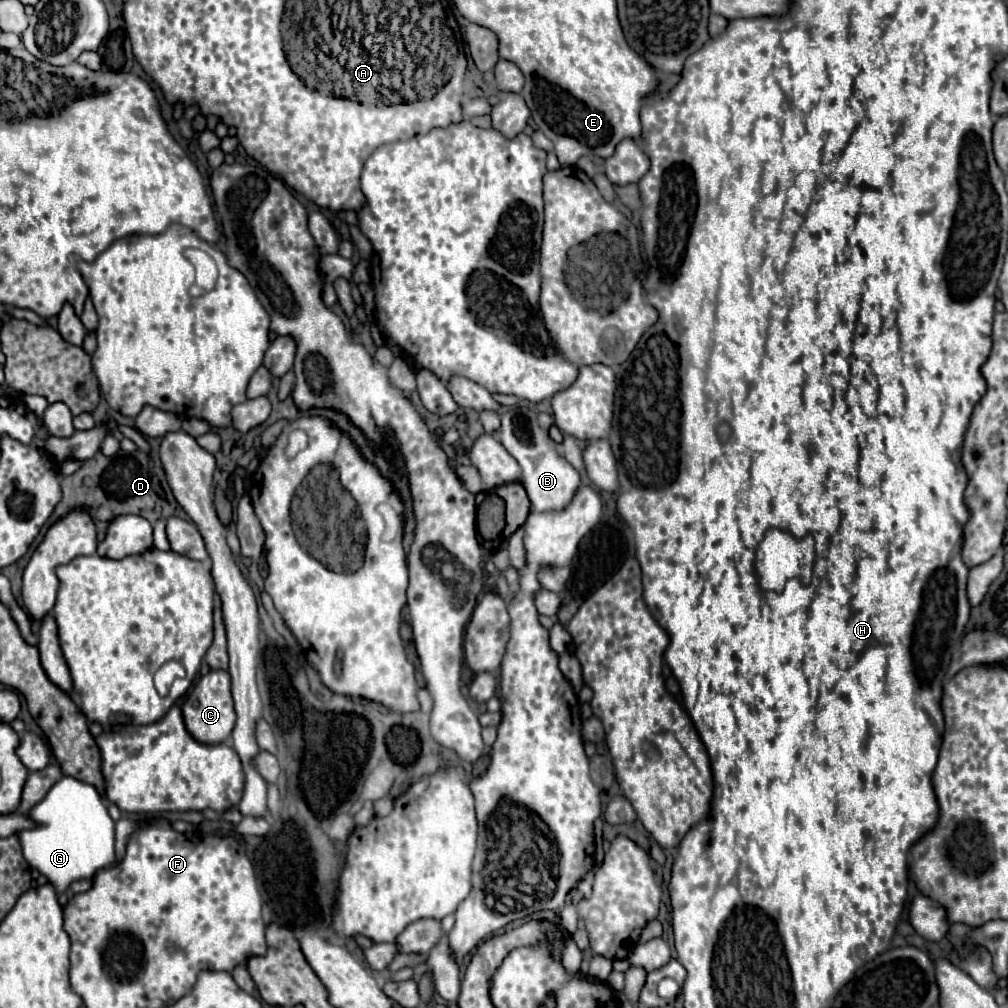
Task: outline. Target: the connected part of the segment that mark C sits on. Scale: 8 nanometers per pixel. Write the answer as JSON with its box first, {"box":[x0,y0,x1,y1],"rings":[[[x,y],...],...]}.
{"box":[182,671,236,745],"rings":[[[210,671],[208,675],[204,675],[196,687],[192,689],[192,693],[186,697],[184,707],[182,707],[182,715],[184,715],[184,723],[188,733],[204,743],[204,745],[218,745],[218,743],[228,743],[232,727],[236,723],[236,713],[234,713],[234,705],[232,705],[232,695],[230,695],[230,679],[226,671]]]}

